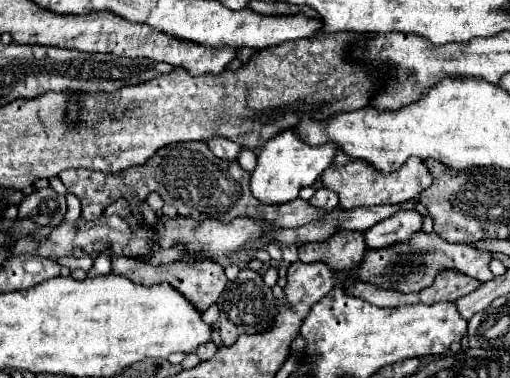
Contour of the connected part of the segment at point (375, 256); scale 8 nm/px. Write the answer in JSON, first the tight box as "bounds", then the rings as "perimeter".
{"bounds":[350,231,494,293],"perimeter":[[[418,231],[406,241],[400,241],[400,243],[388,245],[388,247],[380,247],[380,249],[366,249],[360,269],[354,269],[350,273],[350,277],[352,279],[356,277],[358,281],[366,281],[366,283],[370,281],[374,287],[380,287],[380,289],[392,289],[392,291],[400,291],[400,293],[418,293],[422,289],[430,287],[434,283],[434,277],[446,269],[454,269],[462,275],[474,277],[480,283],[490,281],[494,277],[488,267],[490,261],[492,261],[490,251],[480,251],[472,245],[448,243],[434,231],[432,233]]]}

